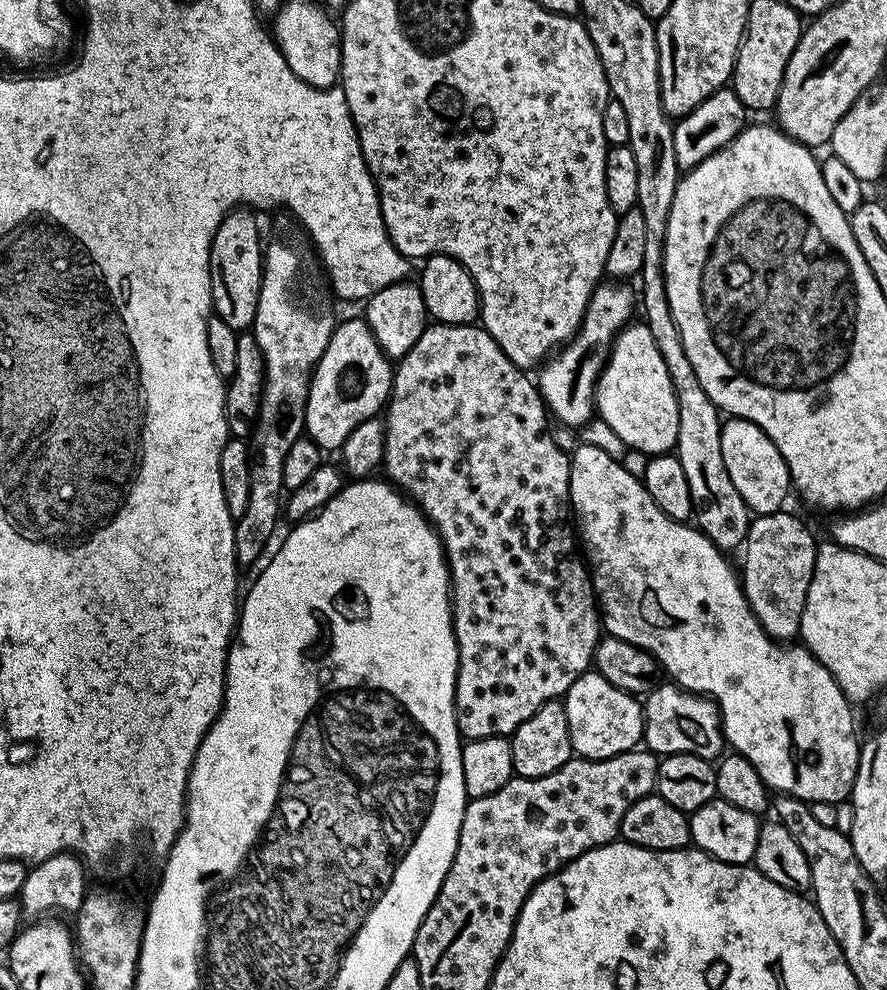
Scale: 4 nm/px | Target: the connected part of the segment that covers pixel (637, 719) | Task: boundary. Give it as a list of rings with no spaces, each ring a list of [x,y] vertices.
[[[583,672],[570,686],[563,702],[566,718],[570,722],[572,750],[577,757],[605,760],[633,751],[641,743],[644,735],[644,710],[641,701],[633,693],[618,690],[618,686],[606,682],[600,672]]]

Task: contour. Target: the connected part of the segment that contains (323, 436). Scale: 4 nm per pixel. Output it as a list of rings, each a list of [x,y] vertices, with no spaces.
[[[363,318],[344,320],[335,325],[332,337],[312,373],[304,411],[304,432],[322,450],[343,449],[350,430],[373,419],[387,405],[392,394],[394,364],[384,353]]]

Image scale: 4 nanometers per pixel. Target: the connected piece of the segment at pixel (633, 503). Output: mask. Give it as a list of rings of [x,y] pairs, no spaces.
[[[581,443],[579,447],[580,449],[576,453],[573,451],[570,456],[570,494],[568,499],[571,511],[574,513],[575,523],[578,525],[578,540],[582,545],[583,555],[589,561],[592,559],[596,563],[596,569],[593,567],[590,575],[592,586],[598,597],[603,631],[609,636],[617,636],[642,650],[646,650],[660,663],[661,669],[667,675],[669,672],[672,675],[669,677],[686,691],[715,700],[724,726],[724,739],[730,745],[731,751],[746,757],[754,766],[754,770],[758,770],[758,774],[773,793],[797,796],[798,799],[811,802],[813,805],[836,804],[839,800],[847,801],[852,794],[862,744],[859,739],[856,741],[856,724],[852,721],[853,705],[842,694],[838,682],[834,682],[830,670],[826,670],[826,666],[822,666],[822,662],[818,662],[818,658],[806,646],[801,646],[796,642],[781,646],[773,637],[769,636],[752,607],[748,605],[748,599],[737,569],[735,572],[728,565],[728,560],[724,557],[727,555],[717,548],[714,542],[710,542],[710,538],[704,535],[699,527],[688,522],[671,520],[657,506],[654,498],[650,498],[641,477],[639,475],[631,476],[618,461],[612,460],[613,453],[611,451],[595,448],[592,444],[585,443]]]

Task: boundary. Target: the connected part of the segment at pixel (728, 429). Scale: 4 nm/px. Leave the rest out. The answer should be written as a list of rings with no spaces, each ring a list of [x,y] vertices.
[[[728,418],[721,423],[722,462],[726,462],[726,474],[746,502],[749,512],[765,516],[785,507],[784,499],[792,488],[792,475],[772,439],[749,420]]]

